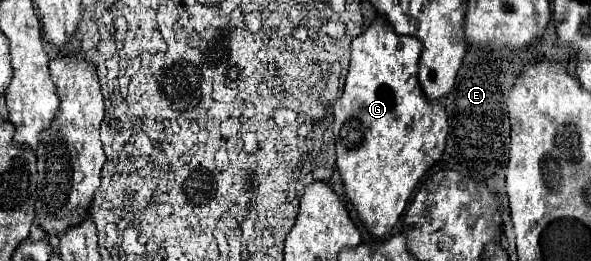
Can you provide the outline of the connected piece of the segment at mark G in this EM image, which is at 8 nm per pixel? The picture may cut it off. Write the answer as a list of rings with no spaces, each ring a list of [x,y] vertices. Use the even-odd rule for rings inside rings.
[[[377,18],[363,34],[351,42],[351,64],[343,96],[333,106],[333,132],[337,148],[337,168],[343,180],[345,196],[357,210],[359,220],[375,238],[387,238],[401,218],[409,196],[421,176],[441,158],[447,140],[447,112],[439,102],[429,102],[417,82],[417,60],[421,42],[411,36],[399,36],[393,28]]]

